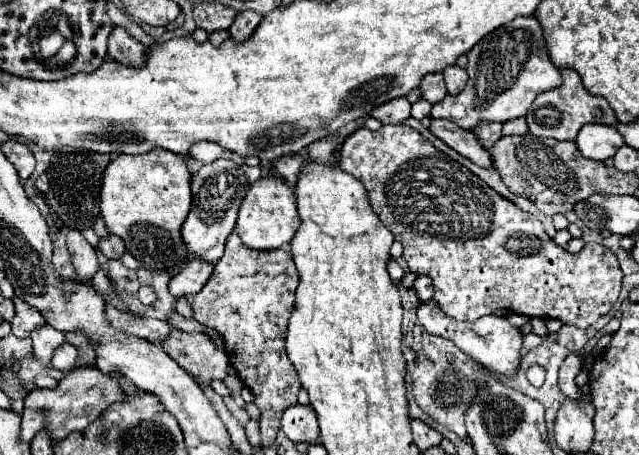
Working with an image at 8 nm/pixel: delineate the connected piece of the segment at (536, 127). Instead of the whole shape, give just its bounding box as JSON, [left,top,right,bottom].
[526,68,618,140]

